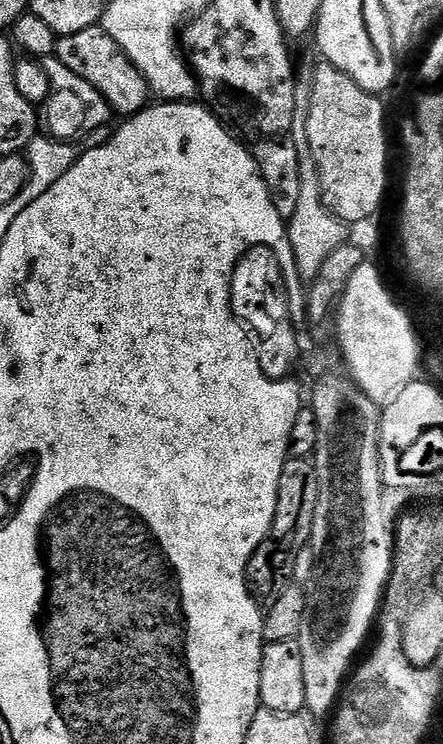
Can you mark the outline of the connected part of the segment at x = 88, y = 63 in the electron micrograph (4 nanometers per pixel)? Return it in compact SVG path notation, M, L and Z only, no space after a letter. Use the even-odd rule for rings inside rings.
M103 27L78 30L78 34L59 37L54 56L62 62L62 66L74 70L78 78L86 78L86 82L90 82L90 86L94 86L94 90L98 90L98 94L106 98L117 117L135 116L137 112L149 107L150 93L146 78L140 73L138 66L130 62L130 58L126 58L118 42L114 42L114 38L104 32Z

